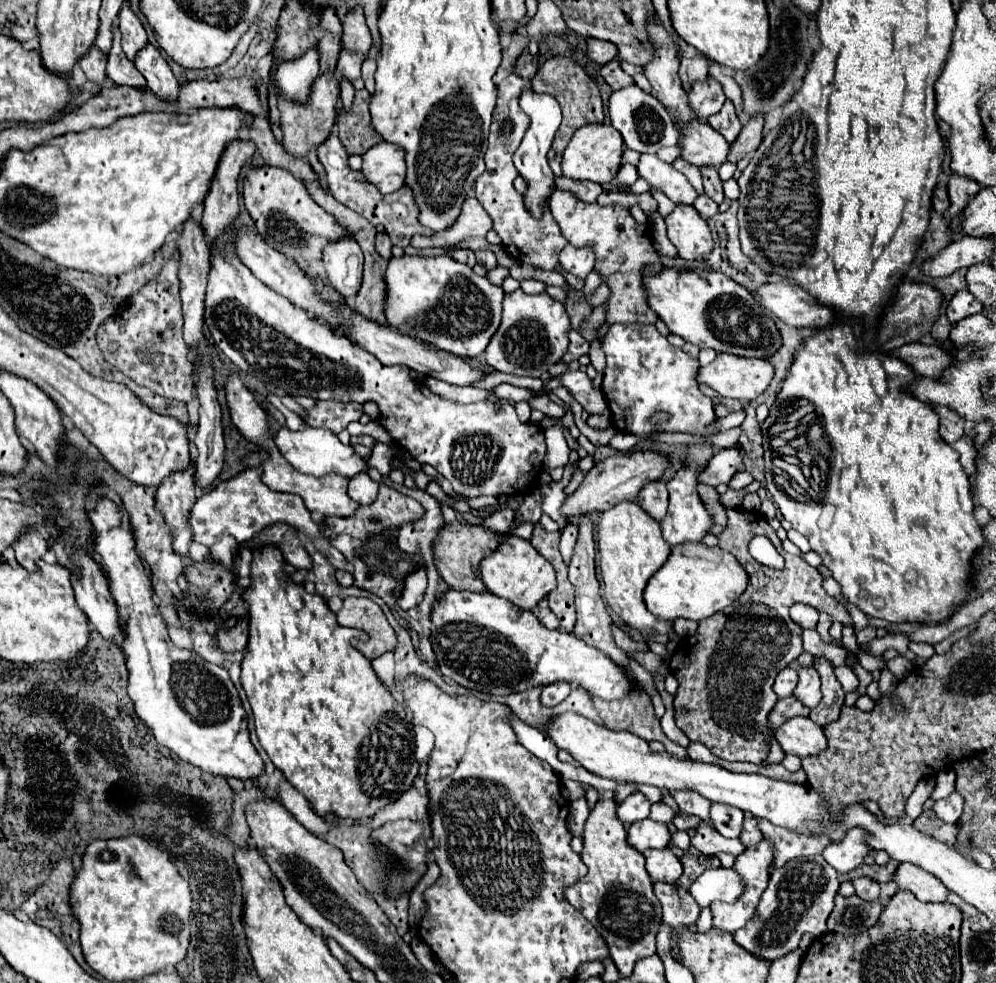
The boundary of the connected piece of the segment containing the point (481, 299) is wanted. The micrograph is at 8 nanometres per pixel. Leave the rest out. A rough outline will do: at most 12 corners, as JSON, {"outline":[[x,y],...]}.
{"outline":[[448,255],[390,257],[390,329],[478,359],[504,291]]}

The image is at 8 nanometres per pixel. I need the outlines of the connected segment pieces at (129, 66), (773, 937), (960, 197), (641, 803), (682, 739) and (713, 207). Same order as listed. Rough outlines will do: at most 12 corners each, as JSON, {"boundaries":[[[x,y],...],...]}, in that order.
{"boundaries":[[[120,31],[108,53],[108,77],[116,85],[146,89],[146,79],[126,59]],[[822,855],[770,875],[736,945],[768,963],[826,933],[838,873]],[[950,173],[952,217],[962,213],[968,199],[980,191],[974,179]],[[634,791],[618,805],[624,825],[646,819],[650,801]],[[662,693],[666,713],[662,717],[664,733],[686,747],[688,737],[674,723],[672,695]],[[704,193],[694,201],[696,209],[704,219],[718,213],[716,205]]]}

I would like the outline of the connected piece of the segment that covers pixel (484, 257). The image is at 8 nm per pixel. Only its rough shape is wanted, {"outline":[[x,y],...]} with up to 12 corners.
{"outline":[[488,249],[476,251],[476,261],[486,269],[494,269],[496,255]]}

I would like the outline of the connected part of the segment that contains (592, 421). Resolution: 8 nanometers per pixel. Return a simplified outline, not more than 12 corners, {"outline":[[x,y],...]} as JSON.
{"outline":[[610,411],[590,415],[586,423],[596,429],[606,429],[610,423]]}

